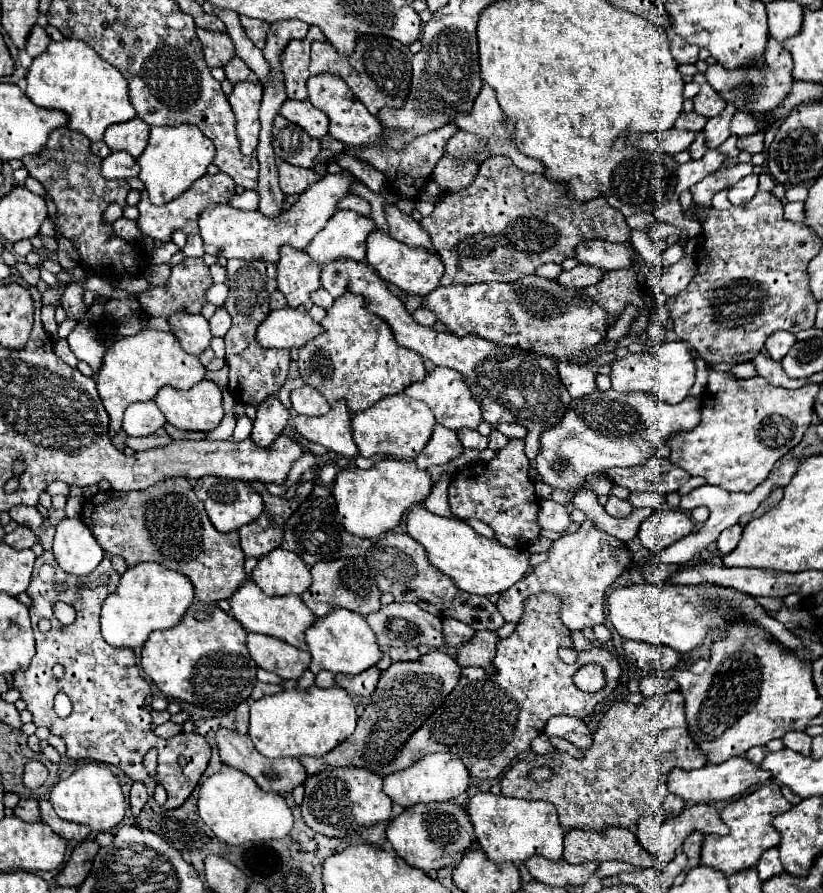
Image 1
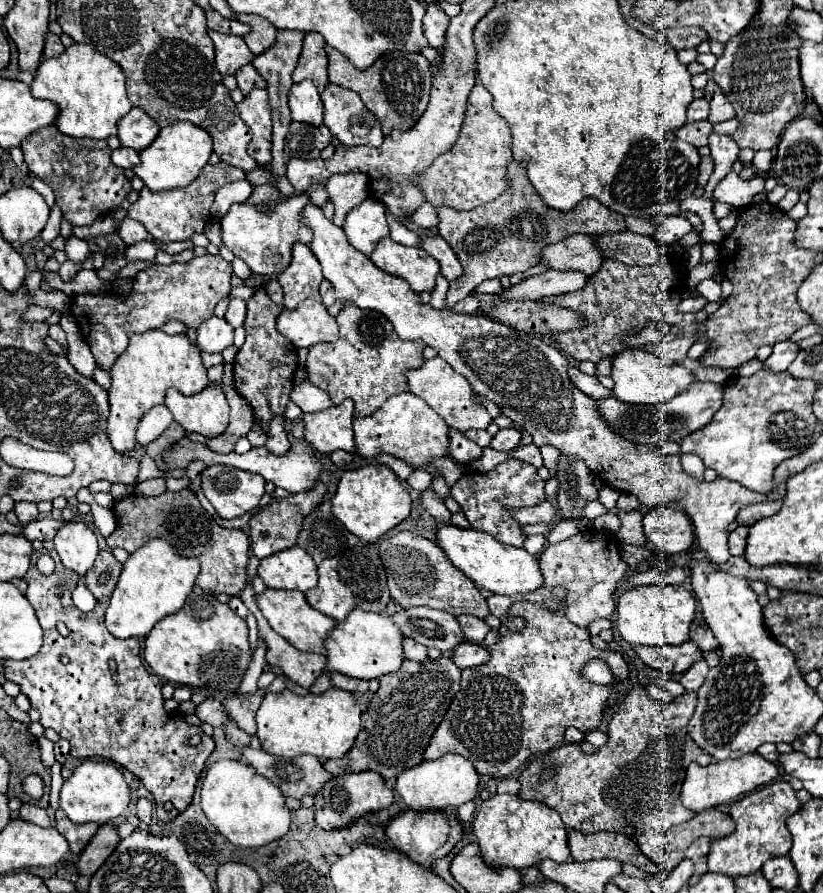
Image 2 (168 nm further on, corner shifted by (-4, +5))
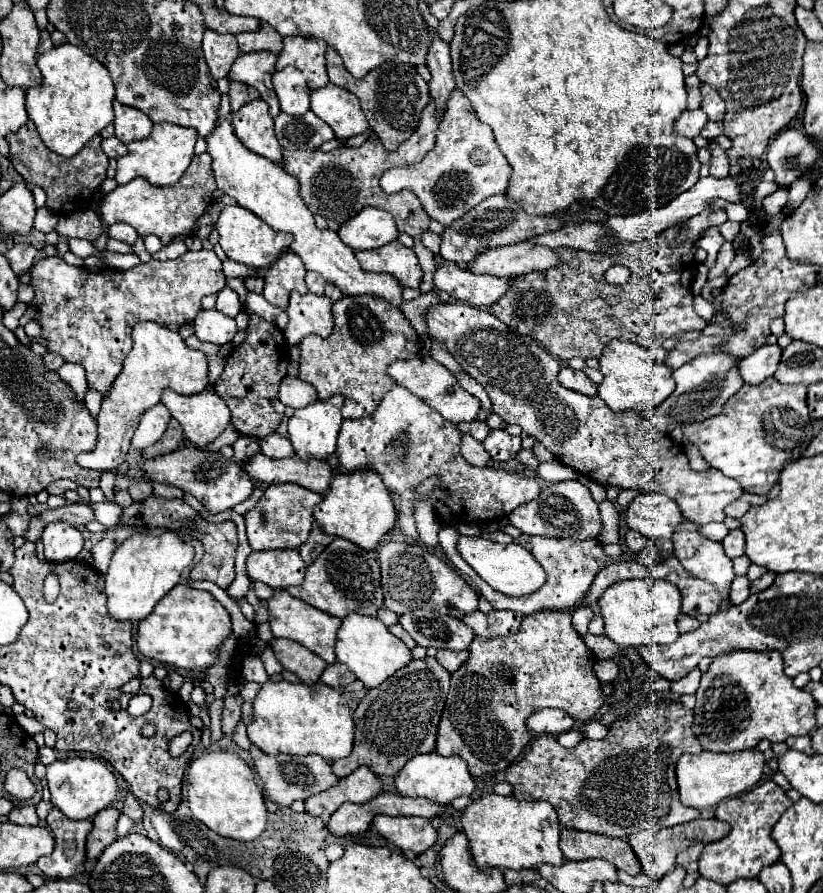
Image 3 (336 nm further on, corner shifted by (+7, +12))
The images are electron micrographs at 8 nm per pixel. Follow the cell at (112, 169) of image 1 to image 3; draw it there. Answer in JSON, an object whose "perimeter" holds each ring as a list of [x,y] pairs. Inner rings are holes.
{"perimeter":[[[115,136],[105,138],[105,140],[101,142],[101,148],[103,148],[103,152],[105,152],[109,158],[121,158],[121,156],[125,156],[125,154],[127,154],[125,144],[123,144],[121,140],[117,140]]]}

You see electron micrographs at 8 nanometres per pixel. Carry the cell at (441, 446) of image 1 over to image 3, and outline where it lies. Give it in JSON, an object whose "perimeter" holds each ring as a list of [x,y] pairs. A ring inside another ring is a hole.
{"perimeter":[[[463,434],[463,442],[461,442],[461,456],[473,464],[473,466],[489,466],[491,464],[491,456],[485,452],[483,444],[477,442],[475,438]]]}

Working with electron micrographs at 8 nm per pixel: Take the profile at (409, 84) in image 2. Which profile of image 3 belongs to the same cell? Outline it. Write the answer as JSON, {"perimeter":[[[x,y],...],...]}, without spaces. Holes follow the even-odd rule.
{"perimeter":[[[327,48],[327,74],[333,84],[353,92],[359,98],[371,130],[379,136],[381,144],[389,152],[397,150],[397,146],[415,132],[421,112],[425,110],[425,106],[429,102],[427,82],[417,74],[417,70],[413,66],[407,66],[407,64],[383,64],[381,68],[369,72],[367,78],[357,80],[347,72],[339,54],[333,48]],[[397,66],[399,66],[399,72],[397,72]]]}

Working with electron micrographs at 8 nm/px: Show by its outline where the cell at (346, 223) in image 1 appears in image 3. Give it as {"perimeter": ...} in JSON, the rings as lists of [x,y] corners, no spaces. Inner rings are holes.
{"perimeter":[[[363,208],[339,228],[339,238],[353,250],[373,250],[399,236],[395,218],[379,208]]]}

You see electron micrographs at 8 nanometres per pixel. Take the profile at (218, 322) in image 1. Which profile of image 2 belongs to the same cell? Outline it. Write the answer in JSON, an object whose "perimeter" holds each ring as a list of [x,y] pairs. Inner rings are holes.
{"perimeter":[[[232,299],[228,305],[228,311],[224,315],[224,319],[236,329],[242,327],[244,319],[246,319],[246,301],[244,299]]]}

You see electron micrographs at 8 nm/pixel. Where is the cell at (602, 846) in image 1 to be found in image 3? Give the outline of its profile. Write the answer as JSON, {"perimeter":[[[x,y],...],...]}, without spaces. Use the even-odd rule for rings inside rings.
{"perimeter":[[[563,828],[561,850],[567,860],[603,858],[603,860],[611,862],[615,868],[625,870],[631,876],[637,876],[641,872],[641,864],[639,864],[637,856],[633,854],[633,848],[621,838],[597,836],[591,832]]]}

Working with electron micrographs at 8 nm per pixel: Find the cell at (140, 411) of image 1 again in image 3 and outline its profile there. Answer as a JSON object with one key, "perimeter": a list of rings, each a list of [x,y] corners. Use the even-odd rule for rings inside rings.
{"perimeter":[[[155,404],[153,408],[149,408],[141,418],[141,424],[131,440],[131,446],[137,450],[143,450],[143,448],[155,444],[167,430],[169,420],[171,420],[171,414],[163,404]]]}

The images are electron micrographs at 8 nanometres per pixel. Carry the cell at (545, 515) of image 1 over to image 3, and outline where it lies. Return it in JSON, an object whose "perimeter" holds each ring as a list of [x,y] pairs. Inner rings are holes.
{"perimeter":[[[395,386],[385,394],[377,410],[359,420],[343,420],[339,430],[335,454],[339,464],[345,470],[371,468],[377,472],[389,494],[397,494],[397,524],[399,532],[411,538],[419,538],[415,528],[415,500],[417,488],[423,480],[431,476],[439,476],[439,484],[435,484],[433,492],[427,496],[427,502],[433,504],[433,512],[443,526],[469,522],[501,522],[509,516],[517,506],[531,502],[541,492],[541,482],[537,478],[529,478],[523,474],[497,470],[497,468],[475,468],[465,462],[459,452],[461,432],[455,424],[443,420],[437,410],[417,398],[403,386]],[[453,498],[453,502],[449,502]]]}

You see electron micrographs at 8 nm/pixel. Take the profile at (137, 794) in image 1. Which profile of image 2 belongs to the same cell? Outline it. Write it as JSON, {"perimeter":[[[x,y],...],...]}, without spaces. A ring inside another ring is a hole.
{"perimeter":[[[138,799],[138,819],[142,821],[142,823],[150,823],[150,817],[152,817],[152,803],[148,801],[148,799]]]}

